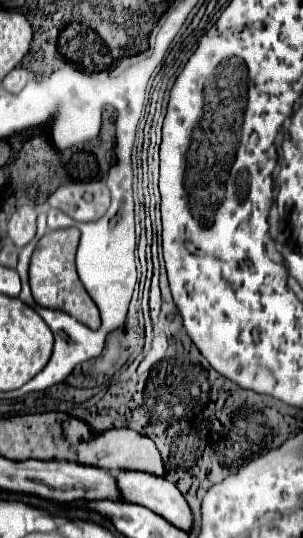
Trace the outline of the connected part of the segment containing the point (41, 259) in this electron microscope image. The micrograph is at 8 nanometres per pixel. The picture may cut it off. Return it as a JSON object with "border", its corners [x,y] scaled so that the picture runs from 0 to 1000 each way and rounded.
{"border":[[[208,424],[182,431],[155,431],[116,457],[109,480],[102,480],[102,498],[96,498],[96,524],[102,524],[102,543],[109,554],[129,569],[208,576],[267,602],[294,606],[300,613],[320,613],[333,606],[327,576],[287,539],[274,535],[254,502],[248,502],[248,468],[261,454],[261,428],[254,424]]]}

